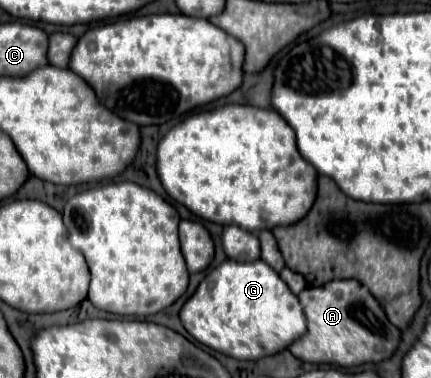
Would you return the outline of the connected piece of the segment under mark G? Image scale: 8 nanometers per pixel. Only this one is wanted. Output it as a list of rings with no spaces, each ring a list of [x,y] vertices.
[[[234,260],[222,262],[184,304],[180,320],[198,342],[238,360],[258,360],[278,354],[306,332],[298,296],[262,260],[248,264]]]

